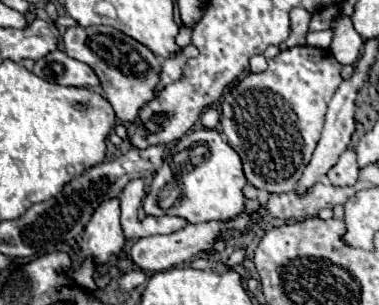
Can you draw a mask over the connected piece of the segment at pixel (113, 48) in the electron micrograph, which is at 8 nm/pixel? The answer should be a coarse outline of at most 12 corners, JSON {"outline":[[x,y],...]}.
{"outline":[[107,25],[67,27],[121,123],[155,97],[161,61]]}

